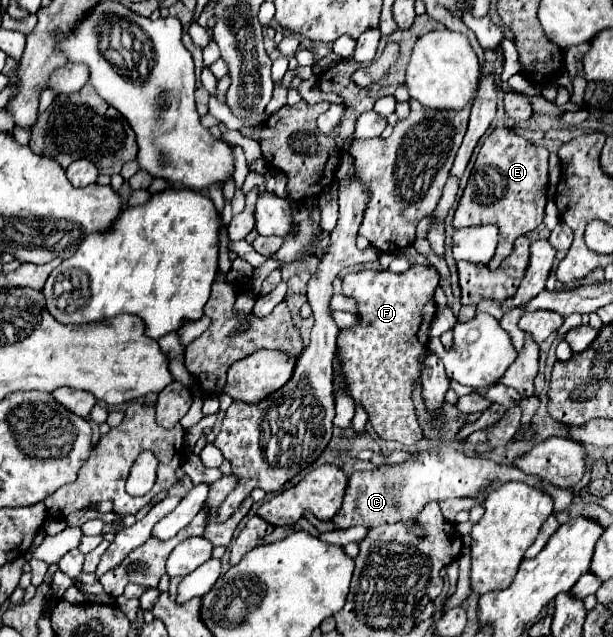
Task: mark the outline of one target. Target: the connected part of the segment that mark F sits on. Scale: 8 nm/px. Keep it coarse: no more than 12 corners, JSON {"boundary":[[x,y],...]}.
{"boundary":[[436,269],[342,281],[344,391],[380,439],[422,441],[412,403]]}

